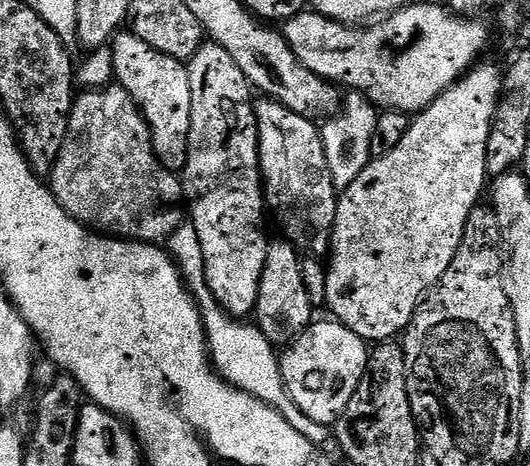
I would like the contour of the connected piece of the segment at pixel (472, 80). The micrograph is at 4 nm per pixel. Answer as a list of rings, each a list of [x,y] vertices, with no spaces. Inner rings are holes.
[[[479,63],[466,73],[455,85],[448,87],[437,97],[430,106],[422,110],[411,120],[408,127],[408,135],[404,135],[401,141],[393,151],[388,151],[388,155],[375,157],[370,160],[352,179],[348,188],[341,190],[338,206],[336,207],[336,223],[332,231],[330,240],[330,252],[328,254],[328,291],[326,292],[326,305],[331,309],[333,316],[341,325],[346,325],[356,335],[360,335],[362,340],[367,343],[386,343],[391,339],[397,338],[410,324],[414,313],[418,310],[418,305],[422,302],[423,297],[434,288],[448,271],[452,259],[456,259],[456,251],[462,245],[464,239],[464,227],[468,223],[468,215],[479,204],[478,196],[482,193],[486,181],[488,185],[488,174],[486,172],[486,152],[488,151],[488,131],[492,127],[492,119],[496,115],[498,101],[502,97],[502,74],[503,70],[494,65],[485,65]]]

